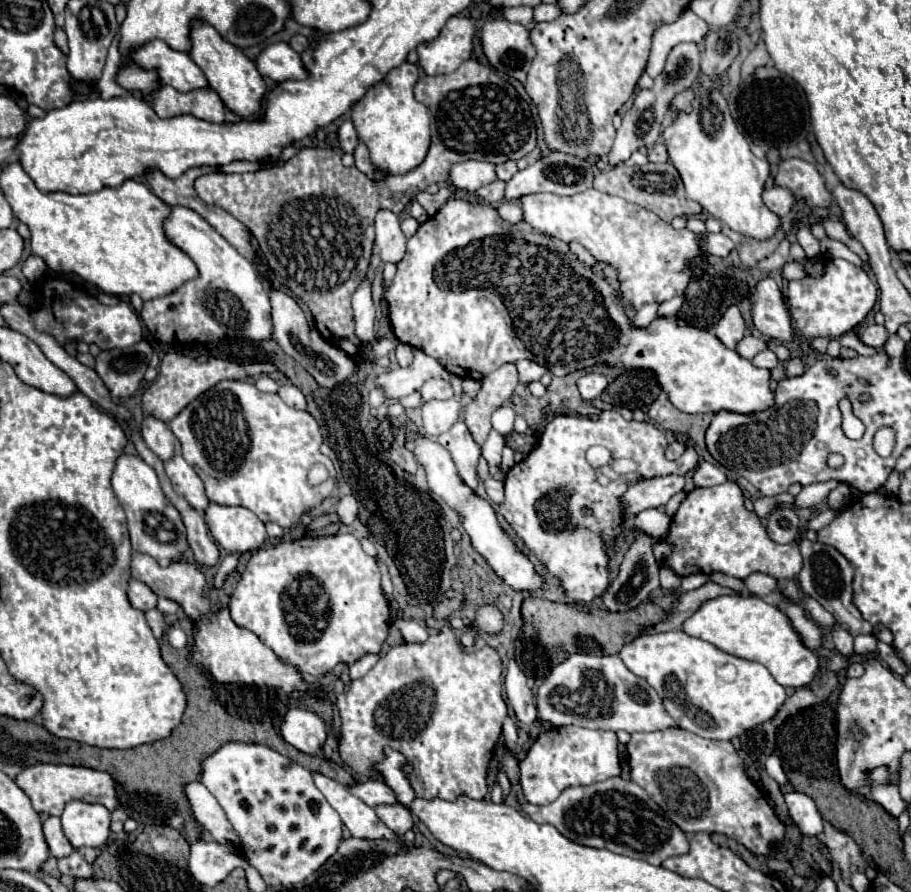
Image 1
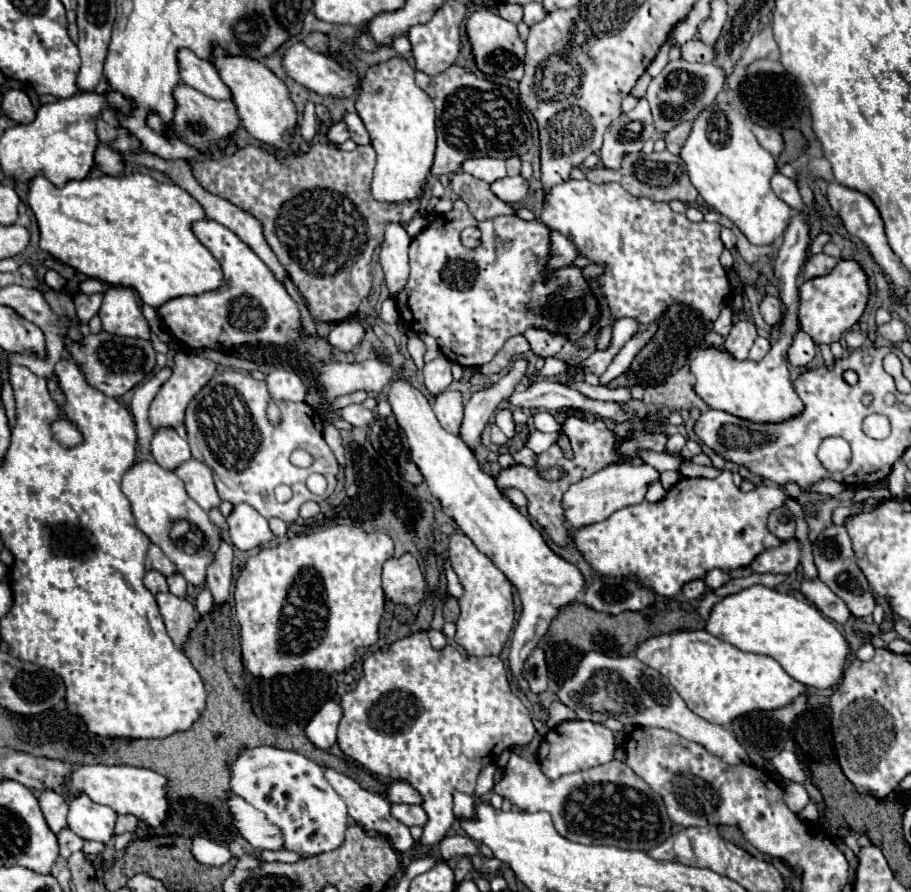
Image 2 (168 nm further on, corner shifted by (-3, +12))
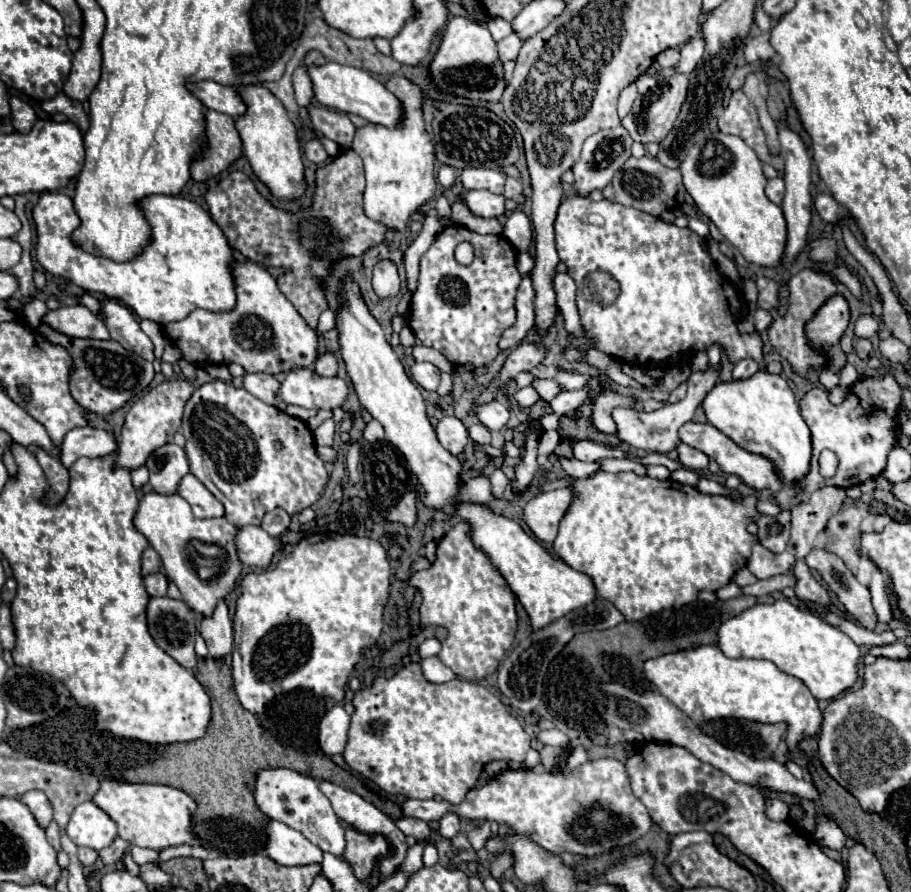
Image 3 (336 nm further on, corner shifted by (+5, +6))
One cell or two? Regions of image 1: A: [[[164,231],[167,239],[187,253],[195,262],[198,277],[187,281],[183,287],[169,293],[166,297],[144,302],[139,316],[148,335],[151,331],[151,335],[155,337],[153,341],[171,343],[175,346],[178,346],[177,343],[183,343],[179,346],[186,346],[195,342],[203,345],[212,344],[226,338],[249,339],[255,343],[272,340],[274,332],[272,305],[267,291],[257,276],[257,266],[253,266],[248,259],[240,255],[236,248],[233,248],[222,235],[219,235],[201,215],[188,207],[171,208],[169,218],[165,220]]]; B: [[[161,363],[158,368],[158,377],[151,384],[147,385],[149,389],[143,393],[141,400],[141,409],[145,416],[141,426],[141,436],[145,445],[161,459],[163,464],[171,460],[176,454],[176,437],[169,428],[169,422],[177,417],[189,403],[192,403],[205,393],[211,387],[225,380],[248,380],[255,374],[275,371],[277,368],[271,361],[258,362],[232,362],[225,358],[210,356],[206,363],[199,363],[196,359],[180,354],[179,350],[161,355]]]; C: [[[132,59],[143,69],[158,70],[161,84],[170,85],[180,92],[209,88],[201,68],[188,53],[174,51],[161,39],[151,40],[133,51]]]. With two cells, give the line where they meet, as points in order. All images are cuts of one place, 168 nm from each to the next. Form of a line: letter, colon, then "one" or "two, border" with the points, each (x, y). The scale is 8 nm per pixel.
A: one
B: two, border (145, 417), (154, 416), (167, 424)
C: one

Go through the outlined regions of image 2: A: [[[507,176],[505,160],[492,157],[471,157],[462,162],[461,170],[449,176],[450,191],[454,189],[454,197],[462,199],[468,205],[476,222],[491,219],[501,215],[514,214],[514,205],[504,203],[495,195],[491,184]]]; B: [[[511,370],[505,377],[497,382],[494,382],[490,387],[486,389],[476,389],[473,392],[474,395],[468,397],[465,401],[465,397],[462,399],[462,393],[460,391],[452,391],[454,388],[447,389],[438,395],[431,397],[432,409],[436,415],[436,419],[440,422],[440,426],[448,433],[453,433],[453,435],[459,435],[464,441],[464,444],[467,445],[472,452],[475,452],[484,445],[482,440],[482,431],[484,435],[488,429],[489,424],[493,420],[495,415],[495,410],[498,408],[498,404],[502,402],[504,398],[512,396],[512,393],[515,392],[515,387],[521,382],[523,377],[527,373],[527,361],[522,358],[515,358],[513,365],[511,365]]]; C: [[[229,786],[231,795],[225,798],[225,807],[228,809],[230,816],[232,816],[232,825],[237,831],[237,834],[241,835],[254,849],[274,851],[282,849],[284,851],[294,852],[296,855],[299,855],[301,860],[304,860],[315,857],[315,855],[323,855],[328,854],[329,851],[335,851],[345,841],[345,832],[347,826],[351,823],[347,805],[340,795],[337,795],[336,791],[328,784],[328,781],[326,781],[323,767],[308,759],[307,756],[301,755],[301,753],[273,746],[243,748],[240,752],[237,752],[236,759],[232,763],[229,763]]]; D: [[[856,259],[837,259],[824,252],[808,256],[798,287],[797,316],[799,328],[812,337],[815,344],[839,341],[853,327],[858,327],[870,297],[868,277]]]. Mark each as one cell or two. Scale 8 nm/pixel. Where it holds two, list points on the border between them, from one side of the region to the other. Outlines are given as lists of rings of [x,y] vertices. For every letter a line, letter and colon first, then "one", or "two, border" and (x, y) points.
A: two, border (460, 171), (468, 172), (490, 184)
B: two, border (464, 400), (462, 417), (458, 427), (459, 434)
C: two, border (231, 794), (238, 794), (245, 801), (249, 802), (279, 831), (281, 848)
D: two, border (839, 259), (825, 274), (801, 279)

